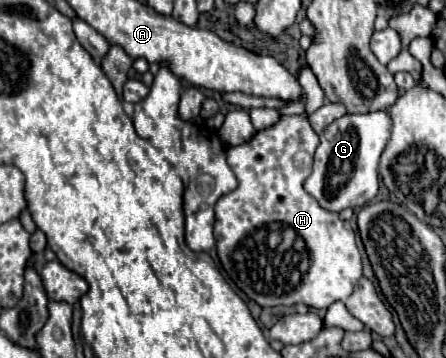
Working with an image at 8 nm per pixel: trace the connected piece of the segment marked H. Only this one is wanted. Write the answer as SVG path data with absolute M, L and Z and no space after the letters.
M309 110L301 116L283 116L275 126L267 128L267 130L261 130L257 132L249 142L241 144L241 146L233 146L233 148L227 148L227 162L231 166L231 170L235 172L237 180L239 180L239 186L221 196L215 204L215 242L217 242L217 254L219 254L219 260L223 264L223 268L227 270L227 274L231 276L231 280L251 298L255 300L259 306L291 306L291 304L297 304L297 302L303 302L307 304L309 308L327 308L331 306L333 302L337 300L345 300L347 296L353 294L355 290L355 282L359 282L361 278L361 256L359 256L359 250L355 246L355 232L351 230L351 224L347 220L341 220L339 214L335 212L329 212L329 210L323 210L315 198L311 198L305 190L303 190L303 182L305 178L309 176L311 172L311 166L313 166L313 154L315 154L315 148L319 146L319 136L313 132L313 128L309 126Z

